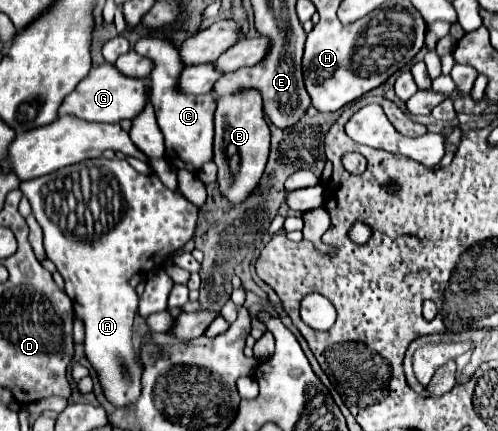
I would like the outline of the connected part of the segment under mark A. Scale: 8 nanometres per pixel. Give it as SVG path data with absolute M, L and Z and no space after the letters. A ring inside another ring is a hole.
M98 158L98 160L88 160L88 162L82 162L82 164L68 166L68 168L60 168L52 174L20 182L20 190L30 200L34 216L44 230L46 256L56 264L56 270L64 278L64 290L74 304L74 314L76 314L76 318L80 318L84 322L86 358L92 364L92 368L96 370L96 376L98 376L98 382L102 386L102 392L104 392L106 400L112 402L116 408L124 408L124 406L134 404L138 400L140 392L142 392L142 384L140 384L142 364L140 364L140 358L136 356L134 344L132 344L132 334L134 334L132 332L132 322L134 322L136 308L138 308L138 296L136 296L134 288L130 286L130 278L138 272L150 272L158 266L162 268L166 264L166 254L172 254L172 252L184 248L184 244L192 238L192 234L196 230L198 208L194 204L190 204L186 198L182 198L180 194L168 190L154 174L150 174L150 176L140 174L126 160L116 160L116 158L114 160ZM86 166L88 168L90 166L100 168L102 182L104 180L106 182L116 182L116 190L118 190L118 196L114 196L116 200L106 200L106 204L112 204L110 210L118 212L118 222L114 224L116 234L106 232L106 234L102 234L100 238L94 238L94 240L78 238L78 236L66 232L66 220L68 220L68 214L70 214L68 200L66 200L68 186L74 186L74 180L82 176Z

